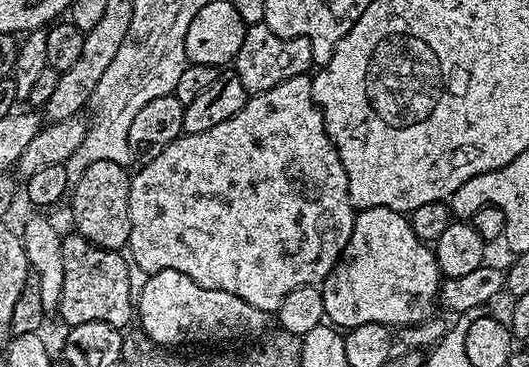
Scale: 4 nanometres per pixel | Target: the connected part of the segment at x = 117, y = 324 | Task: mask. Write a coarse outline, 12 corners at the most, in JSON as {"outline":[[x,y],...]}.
{"outline":[[74,231],[61,247],[64,326],[126,330],[128,258]]}

